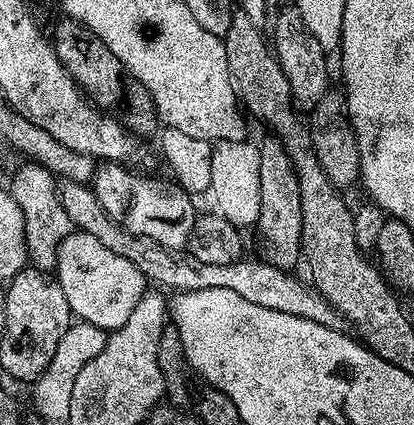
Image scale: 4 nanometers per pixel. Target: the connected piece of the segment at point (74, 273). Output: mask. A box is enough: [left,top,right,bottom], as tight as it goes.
[55,232,147,332]

